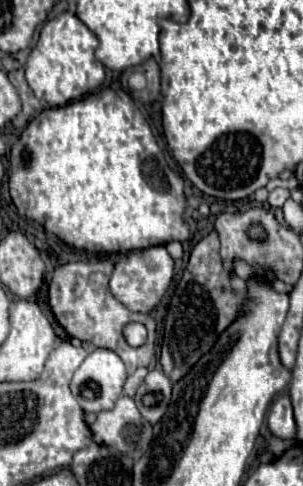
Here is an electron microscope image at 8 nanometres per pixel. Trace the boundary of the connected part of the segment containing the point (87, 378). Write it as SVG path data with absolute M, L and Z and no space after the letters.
M94 350L74 372L70 390L84 412L110 410L122 396L126 370L118 354Z

